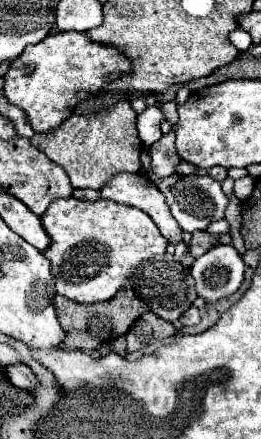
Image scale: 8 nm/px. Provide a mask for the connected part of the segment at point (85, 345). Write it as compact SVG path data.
M123 288L115 294L115 298L99 304L75 304L63 296L55 296L55 310L61 328L65 330L63 344L73 350L97 350L101 344L115 340L117 336L127 334L131 324L145 312L149 312L149 306L141 302L133 290Z

